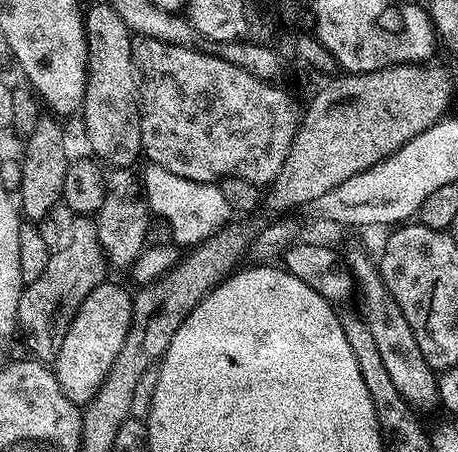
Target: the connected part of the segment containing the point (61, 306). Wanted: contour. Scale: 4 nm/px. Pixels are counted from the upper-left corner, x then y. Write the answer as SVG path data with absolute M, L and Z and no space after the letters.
M79 214L73 219L63 230L58 244L56 240L53 245L44 274L23 287L18 303L17 323L26 327L29 355L43 362L52 362L60 354L64 334L68 334L68 326L72 326L72 318L76 318L84 298L107 279L108 259L97 236L95 221L89 215Z

